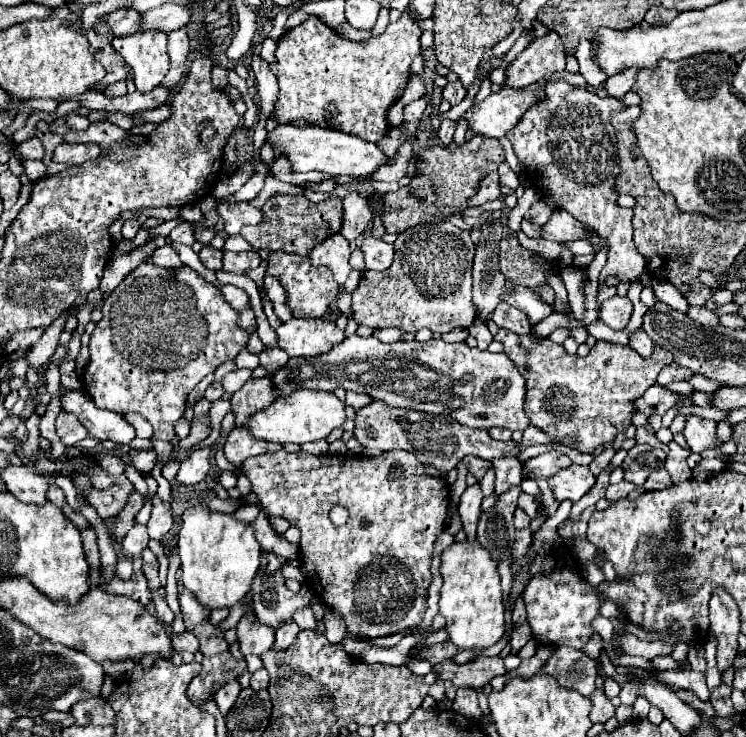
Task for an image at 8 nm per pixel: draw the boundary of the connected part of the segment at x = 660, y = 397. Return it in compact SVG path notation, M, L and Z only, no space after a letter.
M655 383L639 399L635 399L633 405L635 405L637 411L641 411L647 417L651 417L655 413L663 415L667 409L675 407L677 401L679 401L677 393L673 393L673 391L669 391L669 389L665 389L665 387L661 387L661 385Z

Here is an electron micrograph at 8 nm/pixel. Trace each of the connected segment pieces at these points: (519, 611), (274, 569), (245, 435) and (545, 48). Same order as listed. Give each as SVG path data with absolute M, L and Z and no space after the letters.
M521 597L515 601L515 607L513 607L513 633L511 633L511 653L517 655L519 649L531 639L531 629L529 629L529 623L527 623L527 617L525 617L525 605L521 601Z
M267 553L267 565L259 569L253 581L253 609L257 619L271 629L279 629L283 621L293 619L293 615L309 605L311 591L303 589L293 593L285 587L285 579L279 573L283 559L275 553Z
M235 427L225 441L225 457L235 467L241 467L247 457L255 457L261 453L273 453L281 449L283 449L281 443L271 443L271 441L253 437L247 427Z
M549 29L547 35L533 39L527 49L507 67L509 87L527 87L565 69L565 47L561 37Z

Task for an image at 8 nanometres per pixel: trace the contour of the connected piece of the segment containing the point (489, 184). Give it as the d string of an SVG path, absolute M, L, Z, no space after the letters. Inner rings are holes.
M493 171L493 173L489 173L489 175L481 181L479 191L477 191L477 195L469 201L469 205L471 205L471 207L477 207L477 205L483 205L483 203L493 201L493 199L499 199L499 197L501 197L501 191L499 191L499 175L497 175L497 171Z

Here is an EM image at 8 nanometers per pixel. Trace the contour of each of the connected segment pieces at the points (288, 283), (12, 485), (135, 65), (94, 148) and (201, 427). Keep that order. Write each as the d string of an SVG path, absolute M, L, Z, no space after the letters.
M283 251L269 253L267 259L267 271L265 275L273 275L281 281L283 289L287 291L287 307L291 309L296 318L320 318L329 309L331 301L339 295L339 285L333 279L333 273L325 265L311 265L307 255L291 255Z
M9 465L1 473L9 493L13 493L19 501L31 503L31 505L47 505L47 491L49 491L49 481L45 475L39 475L31 465L23 467L13 467Z
M139 31L129 37L113 39L113 47L131 67L137 91L149 93L155 85L163 83L163 77L169 71L165 33Z
M63 143L55 149L53 161L65 161L69 165L81 165L85 161L93 161L93 157L97 159L101 155L101 145L97 143L85 143L85 145L71 145L71 143Z
M203 415L203 417L193 417L193 427L191 427L191 433L183 439L183 441L179 441L177 445L175 445L175 449L179 451L181 447L187 447L187 449L191 449L193 445L197 445L197 443L201 443L205 437L209 437L209 415Z

